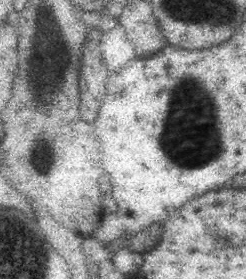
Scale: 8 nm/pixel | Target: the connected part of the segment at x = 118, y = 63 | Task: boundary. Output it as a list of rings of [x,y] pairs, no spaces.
[[[109,20],[99,40],[101,60],[109,71],[118,72],[134,59],[133,44],[127,40],[121,23]]]

